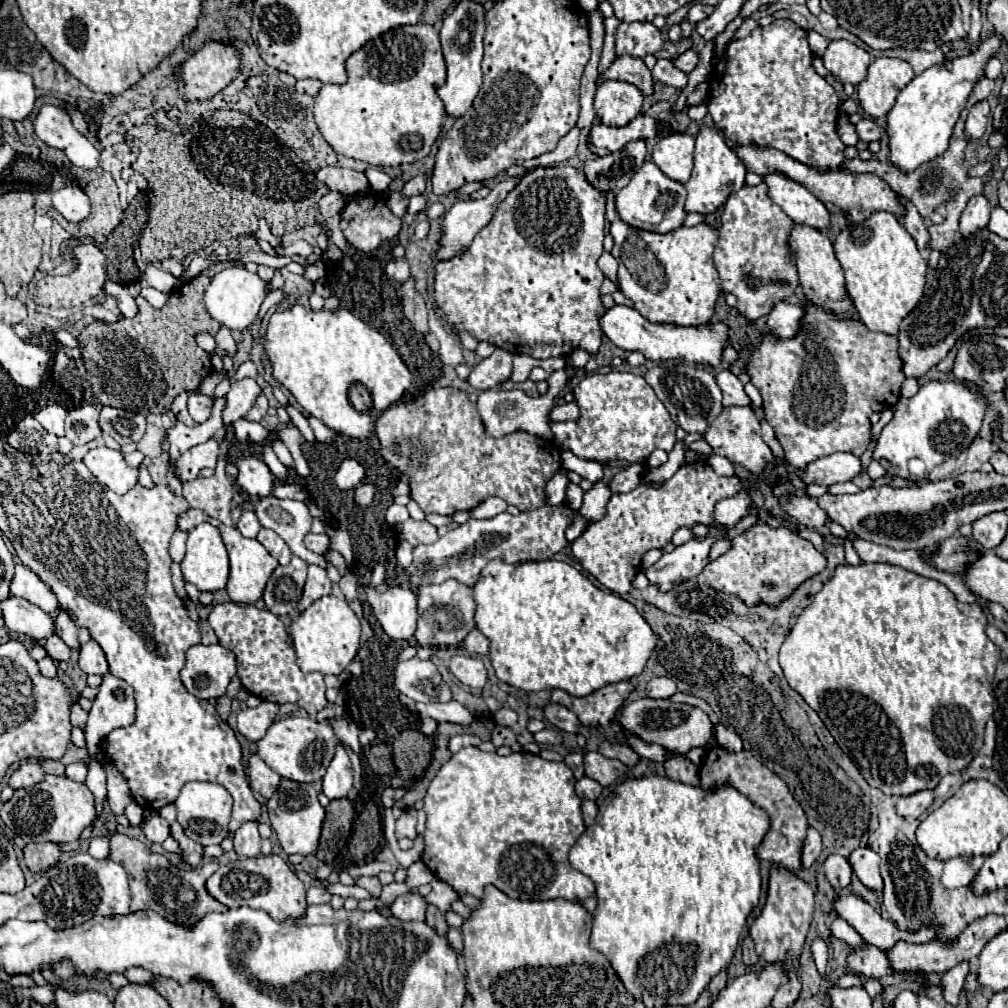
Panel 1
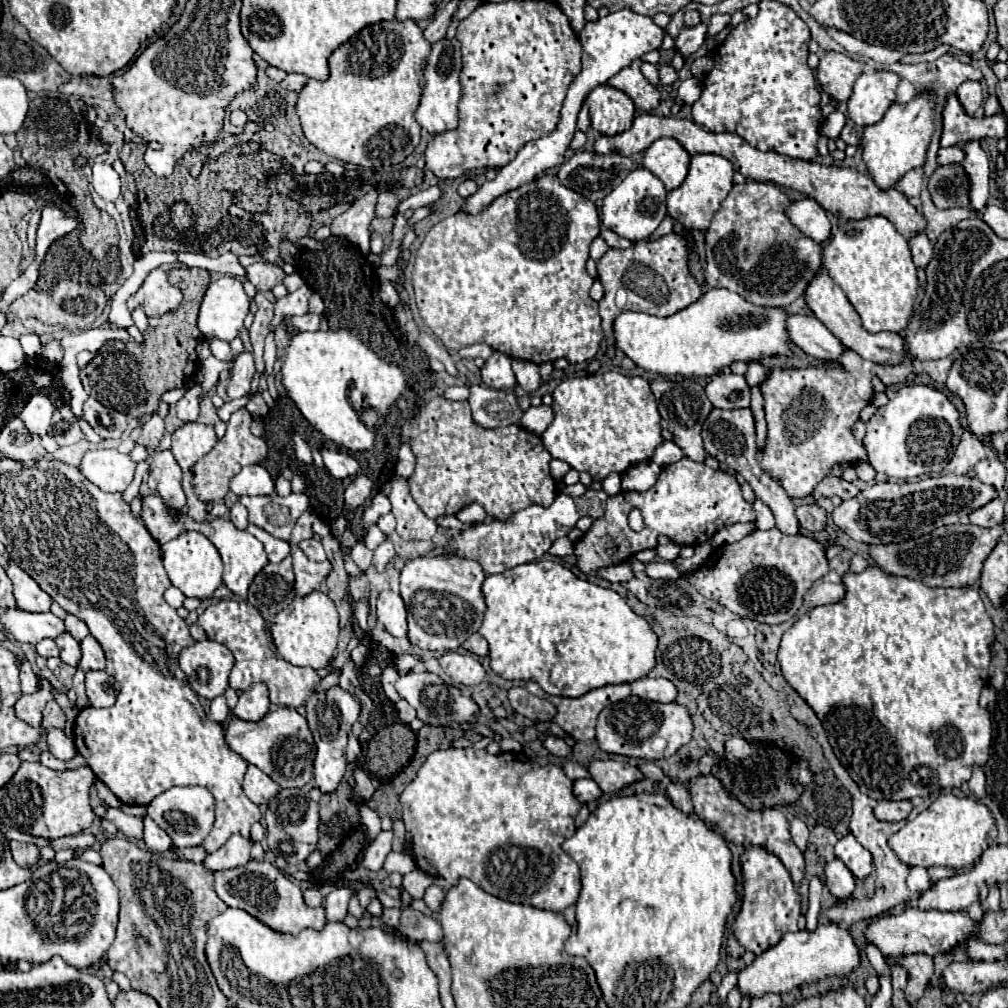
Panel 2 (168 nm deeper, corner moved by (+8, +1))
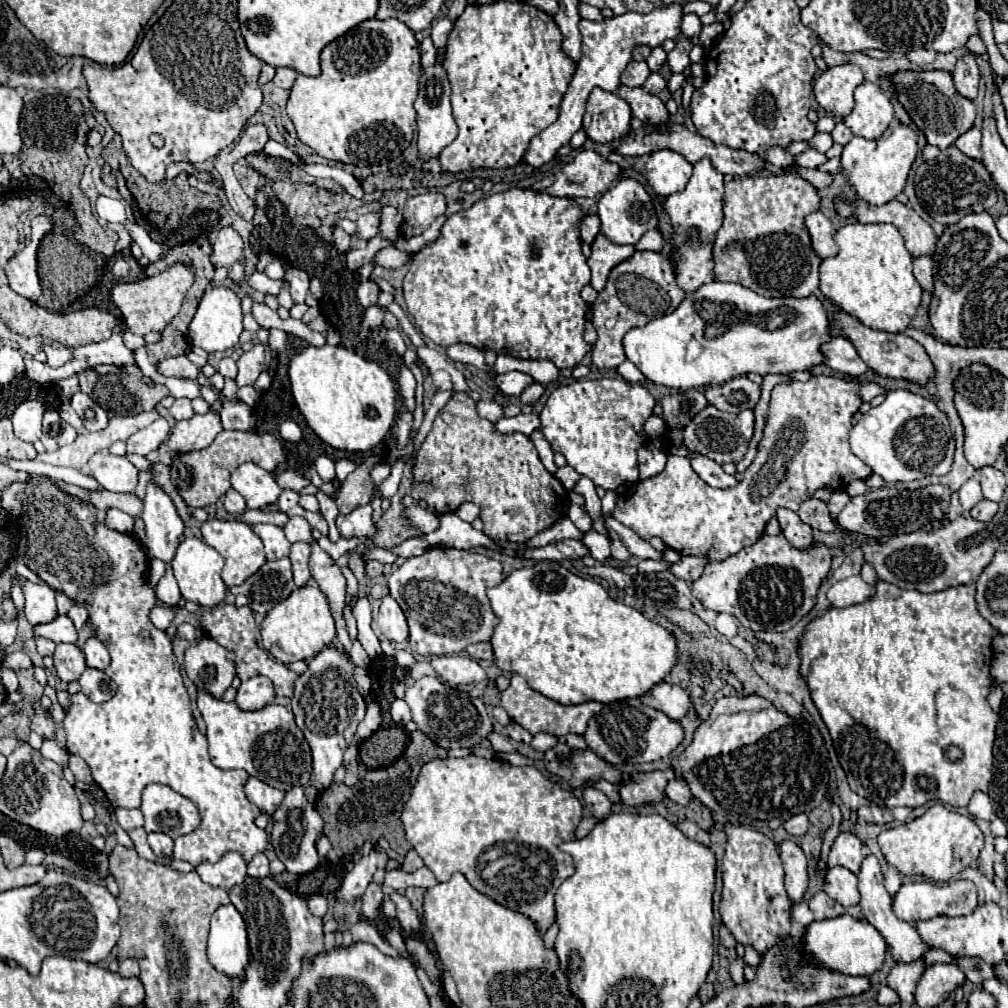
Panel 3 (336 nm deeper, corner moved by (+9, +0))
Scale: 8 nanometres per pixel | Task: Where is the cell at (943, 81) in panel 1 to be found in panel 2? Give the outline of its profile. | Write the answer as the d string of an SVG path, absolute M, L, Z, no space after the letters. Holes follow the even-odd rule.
M918 95L906 105L894 103L880 123L870 125L862 131L862 159L878 189L886 191L894 187L908 171L924 165L926 149L934 131L932 109L934 109L932 95Z

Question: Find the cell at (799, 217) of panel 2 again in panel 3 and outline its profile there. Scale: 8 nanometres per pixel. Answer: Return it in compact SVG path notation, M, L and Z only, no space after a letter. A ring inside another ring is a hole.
M811 212L805 216L805 228L809 230L809 236L813 240L813 250L821 256L833 256L837 254L837 244L833 240L833 224L823 216L823 212Z

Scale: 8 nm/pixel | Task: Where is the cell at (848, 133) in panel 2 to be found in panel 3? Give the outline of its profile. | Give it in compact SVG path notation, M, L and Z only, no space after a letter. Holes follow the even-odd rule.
M837 120L837 126L835 126L835 130L831 132L831 136L833 136L833 142L837 142L837 144L841 144L841 146L845 146L845 144L853 138L851 130L849 130L841 120Z

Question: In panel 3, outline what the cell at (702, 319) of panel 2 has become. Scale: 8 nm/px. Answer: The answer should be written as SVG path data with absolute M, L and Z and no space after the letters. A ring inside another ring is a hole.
M709 282L701 286L699 290L687 294L687 298L679 304L679 308L671 314L665 314L661 318L655 318L647 322L645 326L635 326L623 336L623 348L627 360L631 360L647 380L655 384L663 384L667 388L675 390L689 390L689 388L701 388L701 386L715 386L721 382L727 382L729 378L743 376L749 372L755 374L785 374L793 370L809 370L815 364L821 364L821 352L819 346L829 336L829 318L825 312L825 306L817 296L809 298L765 298L755 294L753 290L741 286L741 284L727 284L727 282ZM777 310L789 310L793 318L789 318L779 328L769 330L767 322L773 312Z

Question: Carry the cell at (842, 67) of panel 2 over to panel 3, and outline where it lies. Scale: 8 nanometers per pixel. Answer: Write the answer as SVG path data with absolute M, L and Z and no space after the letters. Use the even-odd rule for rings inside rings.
M839 64L827 68L813 86L815 98L835 118L845 118L853 110L853 92L863 82L863 72L857 64Z

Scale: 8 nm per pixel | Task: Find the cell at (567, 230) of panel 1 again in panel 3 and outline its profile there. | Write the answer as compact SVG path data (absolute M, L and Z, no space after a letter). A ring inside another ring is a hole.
M511 188L501 194L491 194L479 202L475 202L471 208L451 214L445 224L441 226L441 234L437 240L425 244L419 252L413 254L409 272L403 280L403 294L407 302L407 310L413 316L419 330L431 338L439 346L451 346L451 344L471 344L481 350L493 350L497 354L511 354L515 358L525 360L551 360L557 368L575 368L581 364L583 356L591 350L591 344L585 342L585 316L589 314L589 306L583 302L581 288L589 284L589 266L587 258L581 252L581 234L579 224L583 220L583 210L573 198L557 198L551 194L541 194L529 188Z

